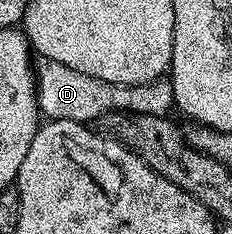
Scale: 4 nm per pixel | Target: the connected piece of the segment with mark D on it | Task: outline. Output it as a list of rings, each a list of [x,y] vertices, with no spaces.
[[[40,59],[35,73],[35,86],[41,97],[42,115],[47,120],[72,120],[90,125],[110,112],[167,116],[175,108],[171,81],[167,78],[154,80],[151,84],[114,84],[101,82],[101,78],[93,78],[81,70],[61,66],[61,62]]]

